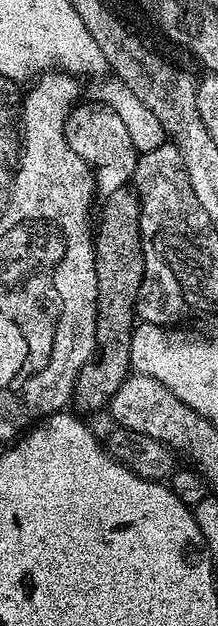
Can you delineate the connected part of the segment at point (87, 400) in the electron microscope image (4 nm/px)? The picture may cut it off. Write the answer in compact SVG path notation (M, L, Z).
M126 185L105 197L101 204L101 220L98 223L96 220L93 237L97 278L97 350L95 361L85 363L73 382L71 403L78 407L78 412L97 411L100 407L102 410L130 374L137 290L145 272L145 254L141 248L141 202L136 191Z

